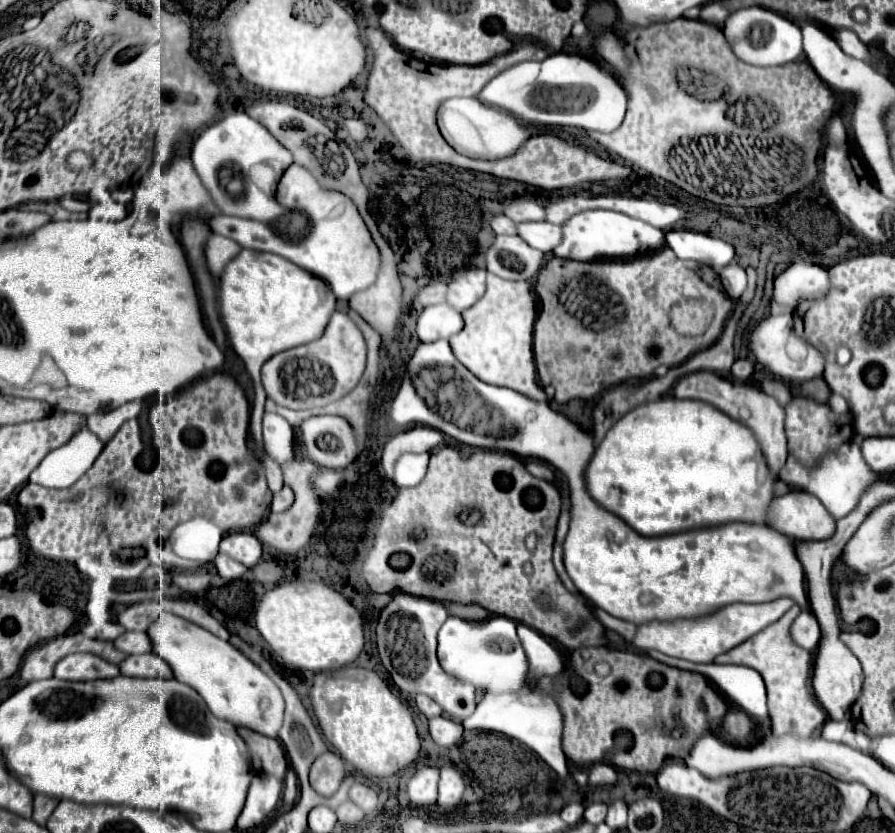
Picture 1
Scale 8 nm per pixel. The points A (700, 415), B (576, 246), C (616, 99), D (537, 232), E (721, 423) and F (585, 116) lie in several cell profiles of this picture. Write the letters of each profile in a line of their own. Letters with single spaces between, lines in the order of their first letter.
A E
B
C F
D

